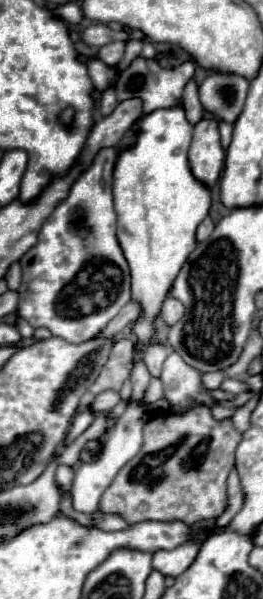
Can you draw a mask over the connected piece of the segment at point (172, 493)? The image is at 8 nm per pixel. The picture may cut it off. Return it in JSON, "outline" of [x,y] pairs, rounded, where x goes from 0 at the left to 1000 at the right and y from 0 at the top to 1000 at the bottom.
{"outline":[[[741,678],[696,691],[597,691],[574,698],[582,701],[567,701],[544,718],[544,748],[468,778],[468,788],[452,788],[399,818],[376,851],[452,858],[483,875],[544,868],[681,868],[726,878],[840,861],[863,845],[863,795],[894,778],[894,748],[916,738],[916,725],[886,715],[878,701],[817,701],[795,678]]]}

